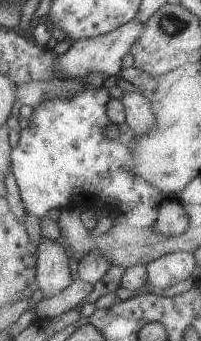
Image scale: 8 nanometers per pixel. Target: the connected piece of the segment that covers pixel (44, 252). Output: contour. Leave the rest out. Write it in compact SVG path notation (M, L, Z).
M45 239L37 251L37 283L44 298L56 296L68 288L76 279L68 266L68 254L60 239Z

